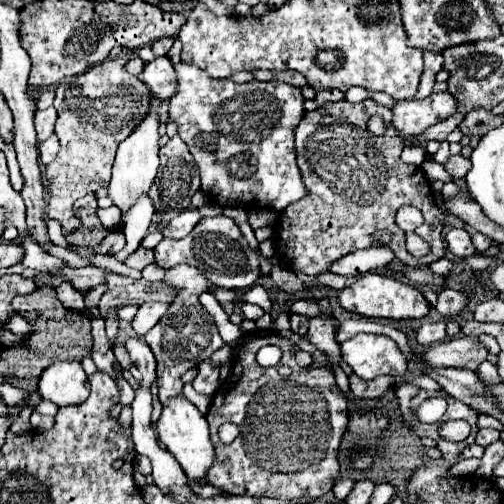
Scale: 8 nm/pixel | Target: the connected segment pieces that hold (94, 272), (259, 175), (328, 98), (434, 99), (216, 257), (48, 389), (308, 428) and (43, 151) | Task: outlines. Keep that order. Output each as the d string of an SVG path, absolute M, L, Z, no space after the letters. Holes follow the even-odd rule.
M68 267L60 275L52 277L54 285L60 285L64 281L72 281L72 285L78 291L86 291L86 289L92 289L96 285L106 283L106 273L104 273L104 269L96 269L96 267L82 267L82 269L70 269Z
M178 63L176 65L176 75L178 75L178 93L174 95L174 99L170 101L170 117L176 121L178 125L178 135L182 137L182 141L186 143L190 155L194 157L198 169L200 169L200 179L202 179L202 191L218 205L240 205L240 207L246 207L250 205L250 209L274 209L274 211L284 211L290 203L302 199L308 191L302 183L302 177L300 177L300 171L298 171L298 165L296 165L296 149L294 149L294 129L296 125L300 123L300 119L304 117L304 97L300 93L298 87L292 87L292 85L286 85L282 81L270 81L270 83L264 83L264 81L250 81L250 83L234 83L232 79L208 79L208 75L204 75L204 71L200 71L198 67L192 67L188 63Z
M320 91L320 93L316 95L316 103L318 103L318 105L342 101L342 99L344 99L344 93L342 93L342 91Z
M432 93L422 101L398 101L392 109L392 125L406 137L418 137L428 127L448 119L456 113L456 99L444 93Z
M202 217L192 233L184 239L162 239L156 249L156 263L164 269L176 265L196 267L210 283L228 289L248 289L260 277L260 261L254 249L246 243L238 225L230 217Z
M56 363L40 377L40 395L58 407L80 405L90 395L88 375L80 363Z
M276 333L252 335L252 337L244 339L244 343L242 343L242 345L238 347L238 351L236 351L236 359L234 359L234 369L232 369L232 373L228 375L226 381L220 383L218 391L216 391L214 397L212 397L212 405L210 405L210 411L206 413L206 419L208 419L208 425L210 425L210 437L212 437L214 447L216 447L216 463L214 463L212 469L208 471L208 483L210 483L210 485L216 485L216 487L218 487L220 491L224 491L224 493L230 493L230 495L250 495L250 497L276 497L276 499L294 499L294 497L318 499L318 497L326 495L326 493L332 489L334 481L338 479L338 471L340 471L338 451L340 451L340 443L342 443L342 437L344 437L344 431L346 431L346 423L348 423L348 399L346 399L346 395L340 391L340 387L336 385L336 379L334 379L332 371L310 367L310 363L312 363L310 353L298 351L296 355L292 355L292 353L290 353L290 345L292 345L292 343L290 343L288 339L284 339L284 337L276 335ZM264 345L276 345L276 347L282 349L282 359L280 359L280 363L278 363L276 367L262 367L262 365L258 365L256 353L258 353L258 349L264 347ZM226 421L236 423L238 429L240 429L240 435L238 435L230 445L224 445L224 443L218 439L218 427L220 427L222 423L226 423Z
M52 135L52 137L40 147L40 161L42 161L44 165L48 165L50 161L56 159L56 153L58 153L58 139L56 139L56 135Z

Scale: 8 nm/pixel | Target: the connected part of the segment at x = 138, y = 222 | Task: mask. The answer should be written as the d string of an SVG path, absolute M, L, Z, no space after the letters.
M142 197L132 211L128 211L128 215L124 217L124 235L126 235L126 249L116 253L116 259L122 261L126 259L130 253L134 253L140 247L140 241L146 237L148 227L152 223L154 217L154 207L152 207L152 199L150 197Z

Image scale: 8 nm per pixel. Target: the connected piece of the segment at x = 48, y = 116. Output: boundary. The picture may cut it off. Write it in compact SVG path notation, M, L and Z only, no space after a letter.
M48 107L44 111L36 111L34 125L36 125L36 145L38 147L54 133L54 123L56 123L56 109L54 107Z

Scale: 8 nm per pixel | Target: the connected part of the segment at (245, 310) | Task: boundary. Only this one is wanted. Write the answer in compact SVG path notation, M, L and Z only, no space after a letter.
M242 303L240 311L246 319L252 319L252 321L258 321L264 315L264 309L258 307L258 305L252 305L252 303Z

